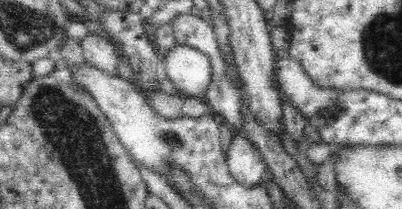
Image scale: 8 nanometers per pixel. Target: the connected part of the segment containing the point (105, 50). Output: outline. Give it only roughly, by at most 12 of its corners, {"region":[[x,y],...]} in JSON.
{"region":[[95,33],[80,42],[85,60],[116,75],[119,56]]}

